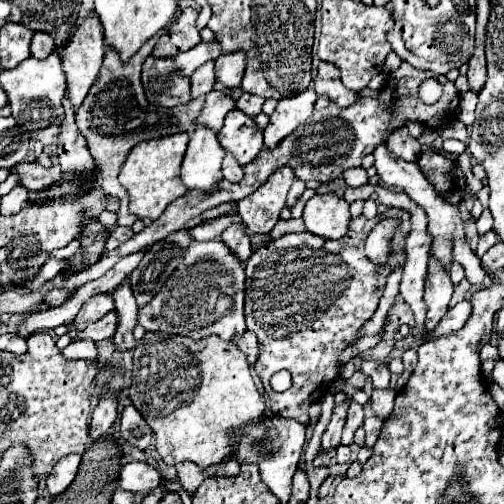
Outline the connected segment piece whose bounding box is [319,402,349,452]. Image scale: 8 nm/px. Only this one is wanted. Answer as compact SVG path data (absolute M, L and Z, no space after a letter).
M343 402L341 406L335 406L335 412L333 412L333 418L323 434L323 440L321 440L321 452L329 452L333 448L337 448L341 444L341 432L343 432L343 426L345 426L345 420L347 420L347 404L349 402Z

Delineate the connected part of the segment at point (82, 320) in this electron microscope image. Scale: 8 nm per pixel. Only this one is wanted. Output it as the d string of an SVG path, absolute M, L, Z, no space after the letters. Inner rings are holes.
M109 294L93 296L83 304L83 308L79 310L79 314L73 320L73 324L75 324L77 330L83 330L87 324L93 324L93 322L101 320L113 308L115 308L115 302L113 302L113 298Z

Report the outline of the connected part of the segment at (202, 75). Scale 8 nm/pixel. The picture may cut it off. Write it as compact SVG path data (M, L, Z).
M209 62L191 74L191 96L197 98L207 94L213 88L213 84L215 84L215 62Z

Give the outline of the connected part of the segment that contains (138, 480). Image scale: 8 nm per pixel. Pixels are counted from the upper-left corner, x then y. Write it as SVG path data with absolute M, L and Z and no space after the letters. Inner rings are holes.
M129 462L119 474L119 486L139 496L147 496L157 486L161 486L161 476L153 466L145 462Z

